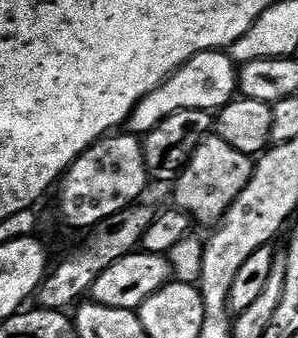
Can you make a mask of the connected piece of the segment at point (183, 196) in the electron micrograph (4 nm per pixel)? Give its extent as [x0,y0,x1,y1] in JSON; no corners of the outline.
[172,135,254,226]

